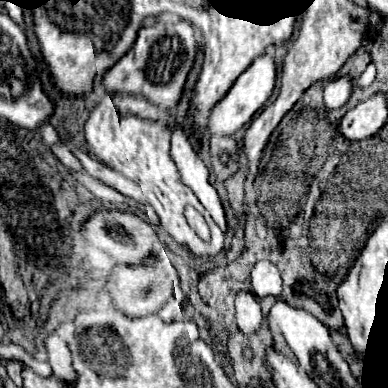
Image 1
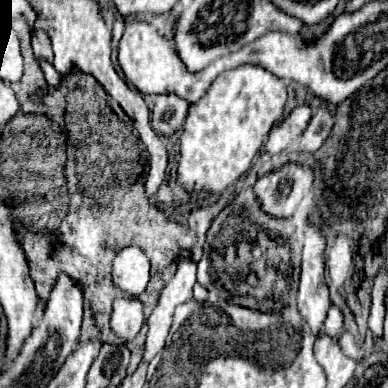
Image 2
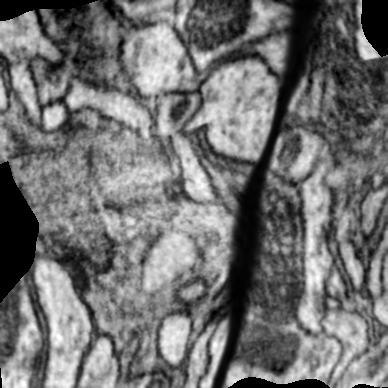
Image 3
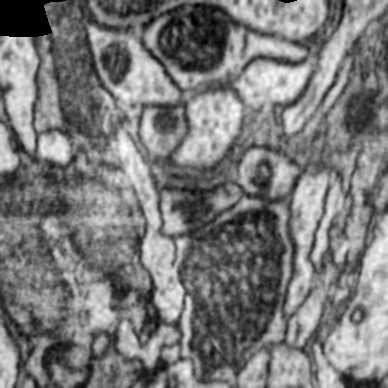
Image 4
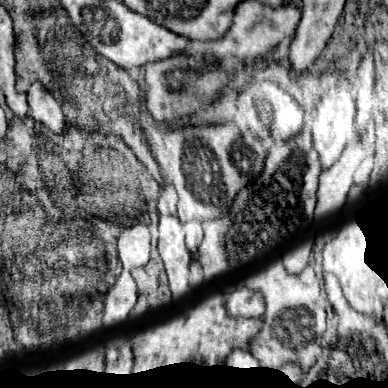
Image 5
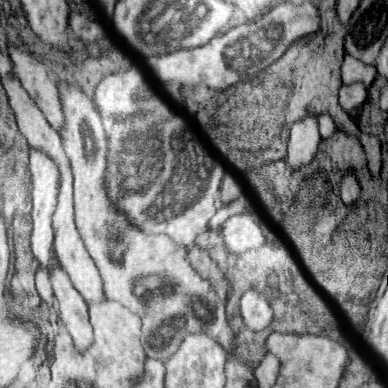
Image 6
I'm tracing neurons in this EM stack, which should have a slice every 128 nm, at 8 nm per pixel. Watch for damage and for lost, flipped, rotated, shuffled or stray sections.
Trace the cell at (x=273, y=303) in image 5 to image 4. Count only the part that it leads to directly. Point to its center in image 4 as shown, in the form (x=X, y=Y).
(x=289, y=378)

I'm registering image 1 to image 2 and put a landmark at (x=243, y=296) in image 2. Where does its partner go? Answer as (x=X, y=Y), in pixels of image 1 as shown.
(x=148, y=316)

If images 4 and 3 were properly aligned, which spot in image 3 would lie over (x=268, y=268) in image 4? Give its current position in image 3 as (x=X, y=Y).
(x=294, y=221)

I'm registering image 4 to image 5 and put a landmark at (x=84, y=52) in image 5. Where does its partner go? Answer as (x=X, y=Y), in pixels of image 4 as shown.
(x=96, y=83)

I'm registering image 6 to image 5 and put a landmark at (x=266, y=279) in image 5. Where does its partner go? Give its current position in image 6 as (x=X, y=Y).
(x=106, y=338)

